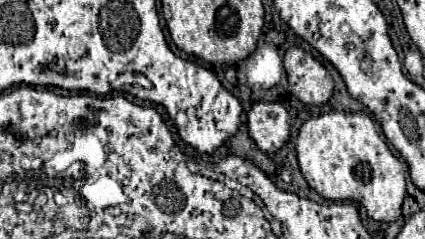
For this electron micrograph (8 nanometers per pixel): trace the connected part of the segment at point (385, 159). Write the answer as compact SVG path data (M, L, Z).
M330 111L304 121L296 137L296 157L304 179L318 195L332 201L358 201L374 221L396 221L400 217L406 171L366 113Z

